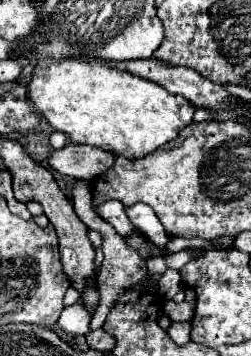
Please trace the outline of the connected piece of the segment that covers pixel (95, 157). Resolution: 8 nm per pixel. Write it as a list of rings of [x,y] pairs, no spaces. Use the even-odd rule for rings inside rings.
[[[67,143],[63,149],[53,151],[49,155],[49,165],[65,175],[93,181],[101,177],[101,173],[109,171],[115,165],[117,155],[105,149],[95,149],[91,145],[75,145]]]

